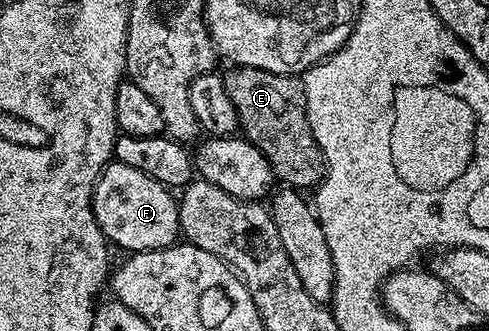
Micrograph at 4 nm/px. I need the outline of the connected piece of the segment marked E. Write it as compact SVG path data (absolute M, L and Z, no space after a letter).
M247 65L241 67L231 68L231 73L225 74L224 80L226 83L226 90L228 95L232 99L232 103L236 107L236 115L238 116L238 123L240 126L241 136L245 137L246 140L254 144L268 159L268 163L274 169L274 176L283 186L291 189L297 189L299 191L307 191L306 189L313 190L316 186L321 183L326 177L326 160L324 155L320 151L320 147L316 143L316 139L312 135L312 127L308 123L306 118L306 87L303 78L298 75L291 75L289 73L273 73L272 71L264 71L263 69L253 69Z

